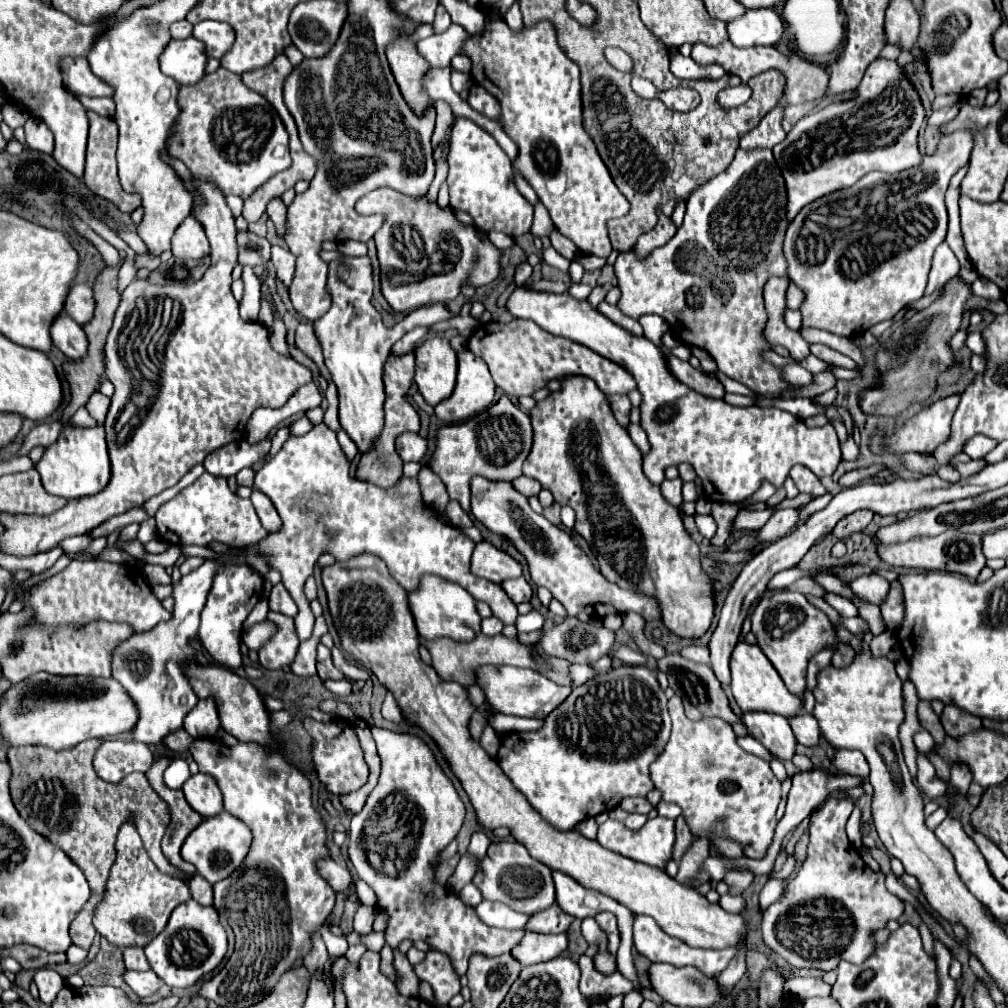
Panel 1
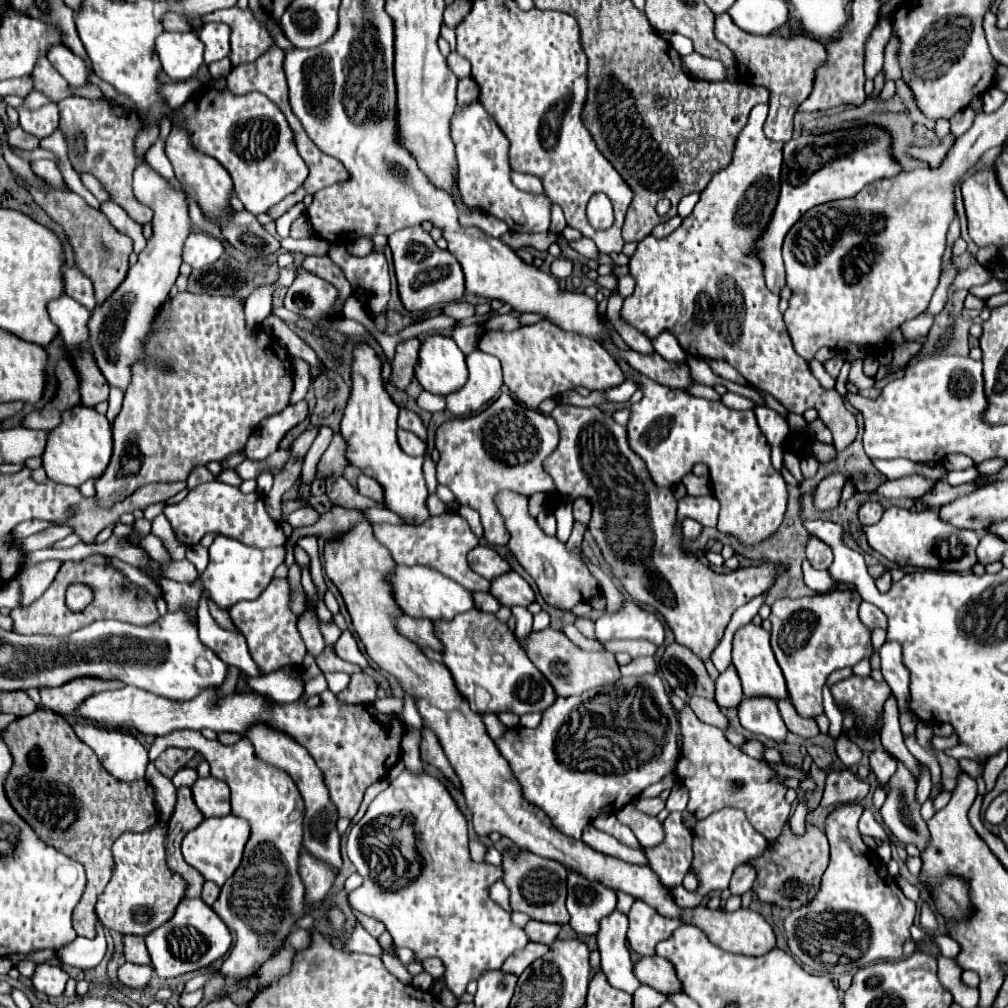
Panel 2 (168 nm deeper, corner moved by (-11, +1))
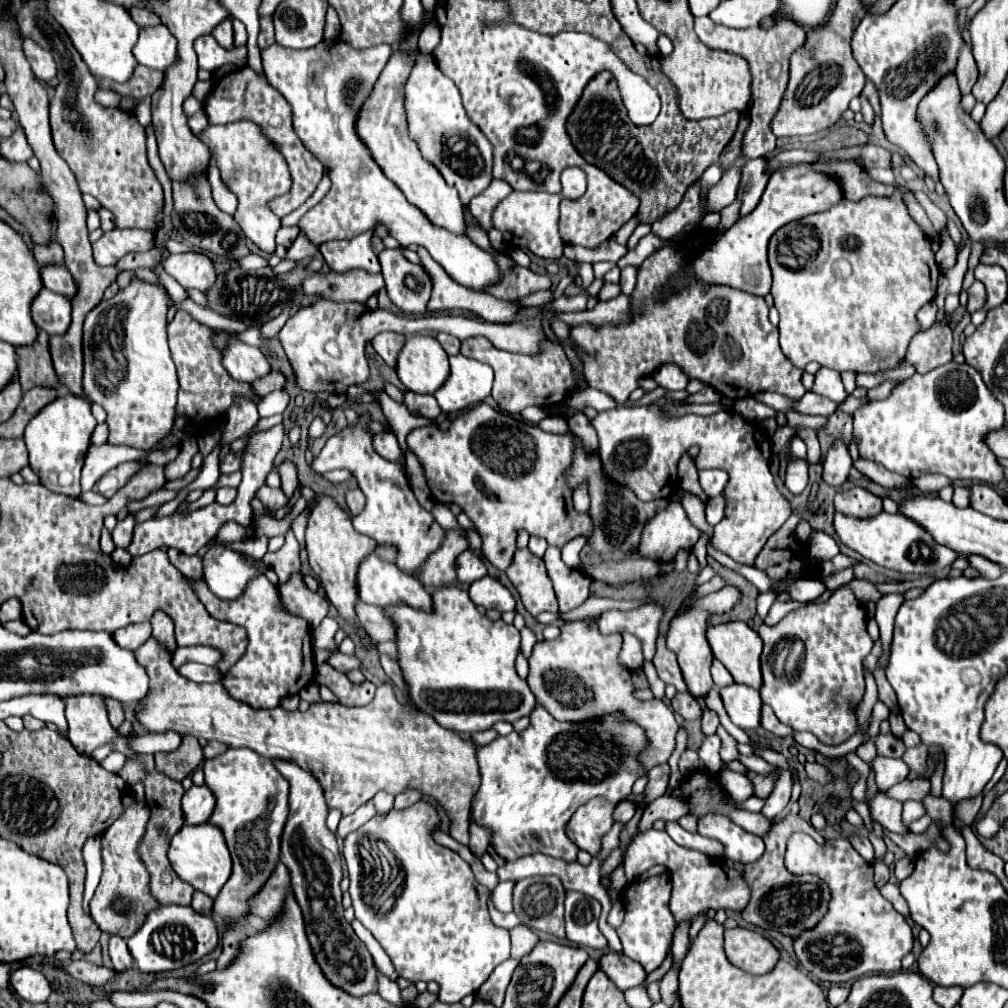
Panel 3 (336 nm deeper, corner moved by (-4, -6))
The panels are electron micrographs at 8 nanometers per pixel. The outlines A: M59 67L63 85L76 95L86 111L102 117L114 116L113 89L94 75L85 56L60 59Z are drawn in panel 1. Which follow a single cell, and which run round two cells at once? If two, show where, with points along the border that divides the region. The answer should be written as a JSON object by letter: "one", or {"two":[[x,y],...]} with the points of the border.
{"A":{"two":[[76,95],[93,96],[110,97]]}}

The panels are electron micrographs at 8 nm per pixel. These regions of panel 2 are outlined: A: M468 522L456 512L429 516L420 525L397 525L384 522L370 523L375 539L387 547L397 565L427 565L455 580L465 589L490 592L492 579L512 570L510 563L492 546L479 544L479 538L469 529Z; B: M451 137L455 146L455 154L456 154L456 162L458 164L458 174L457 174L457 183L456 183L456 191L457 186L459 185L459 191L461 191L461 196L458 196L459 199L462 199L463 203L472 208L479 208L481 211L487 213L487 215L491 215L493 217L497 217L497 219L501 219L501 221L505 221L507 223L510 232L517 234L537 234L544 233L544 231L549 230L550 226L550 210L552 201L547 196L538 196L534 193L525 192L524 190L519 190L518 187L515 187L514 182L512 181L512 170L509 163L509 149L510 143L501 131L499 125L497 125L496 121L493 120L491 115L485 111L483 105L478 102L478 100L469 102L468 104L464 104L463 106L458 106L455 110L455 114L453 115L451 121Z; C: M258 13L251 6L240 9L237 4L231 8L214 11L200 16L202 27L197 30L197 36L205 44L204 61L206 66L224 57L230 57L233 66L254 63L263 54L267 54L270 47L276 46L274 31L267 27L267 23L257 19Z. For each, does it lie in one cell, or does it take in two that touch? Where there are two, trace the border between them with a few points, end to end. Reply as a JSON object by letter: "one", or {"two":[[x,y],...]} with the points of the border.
{"A":{"two":[[479,545],[476,545],[467,554],[467,561],[476,573],[491,581]]},"B":"one","C":{"two":[[203,24],[210,21],[220,21],[230,28],[229,55]]}}

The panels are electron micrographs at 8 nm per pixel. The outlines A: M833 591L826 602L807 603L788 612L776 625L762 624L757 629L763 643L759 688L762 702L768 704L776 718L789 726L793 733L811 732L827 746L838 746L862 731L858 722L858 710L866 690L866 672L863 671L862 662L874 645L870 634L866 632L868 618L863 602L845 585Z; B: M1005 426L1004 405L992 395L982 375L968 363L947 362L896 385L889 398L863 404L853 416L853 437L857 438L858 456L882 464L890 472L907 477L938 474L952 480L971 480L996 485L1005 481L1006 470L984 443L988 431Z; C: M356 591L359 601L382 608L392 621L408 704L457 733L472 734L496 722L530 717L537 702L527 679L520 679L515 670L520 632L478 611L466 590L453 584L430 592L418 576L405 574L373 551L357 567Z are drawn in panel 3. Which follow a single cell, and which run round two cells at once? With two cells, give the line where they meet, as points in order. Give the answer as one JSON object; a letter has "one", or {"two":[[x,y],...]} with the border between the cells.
{"A":"one","B":"one","C":{"two":[[431,592],[431,608],[429,610],[404,603],[383,605],[381,607]]}}

